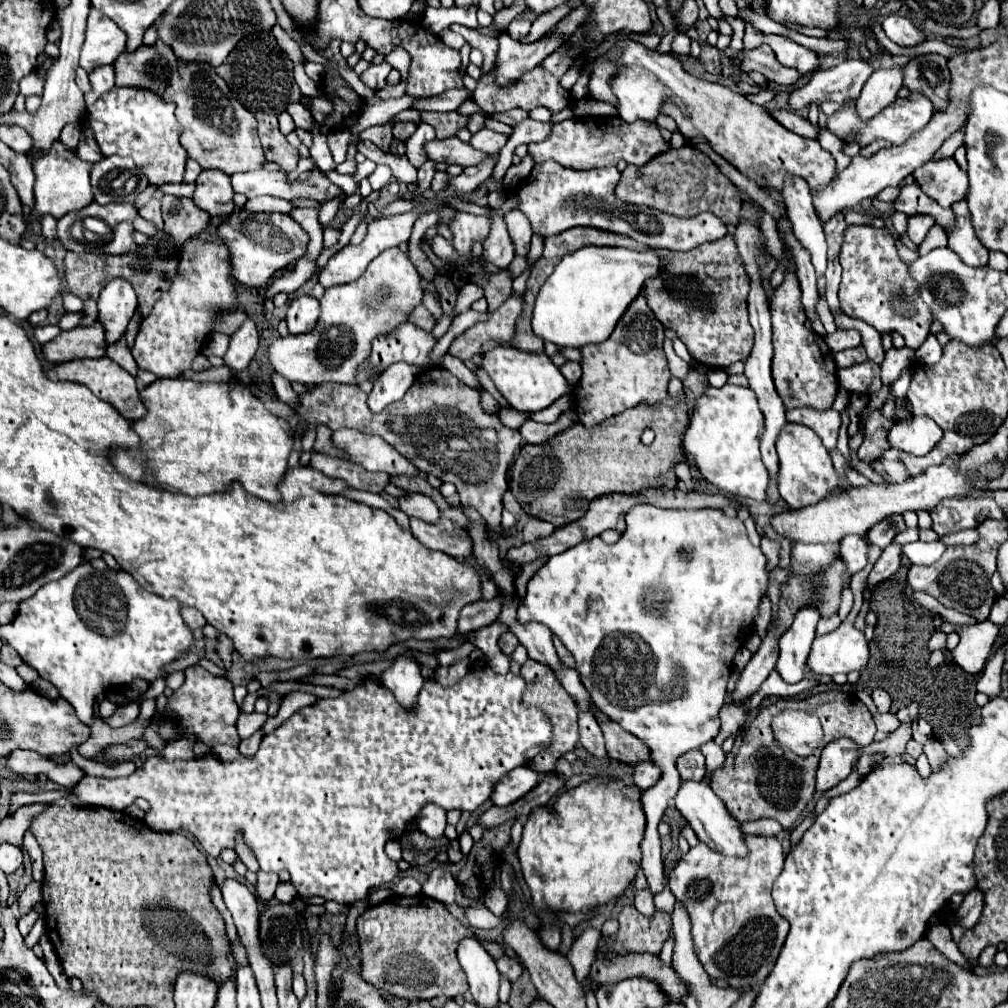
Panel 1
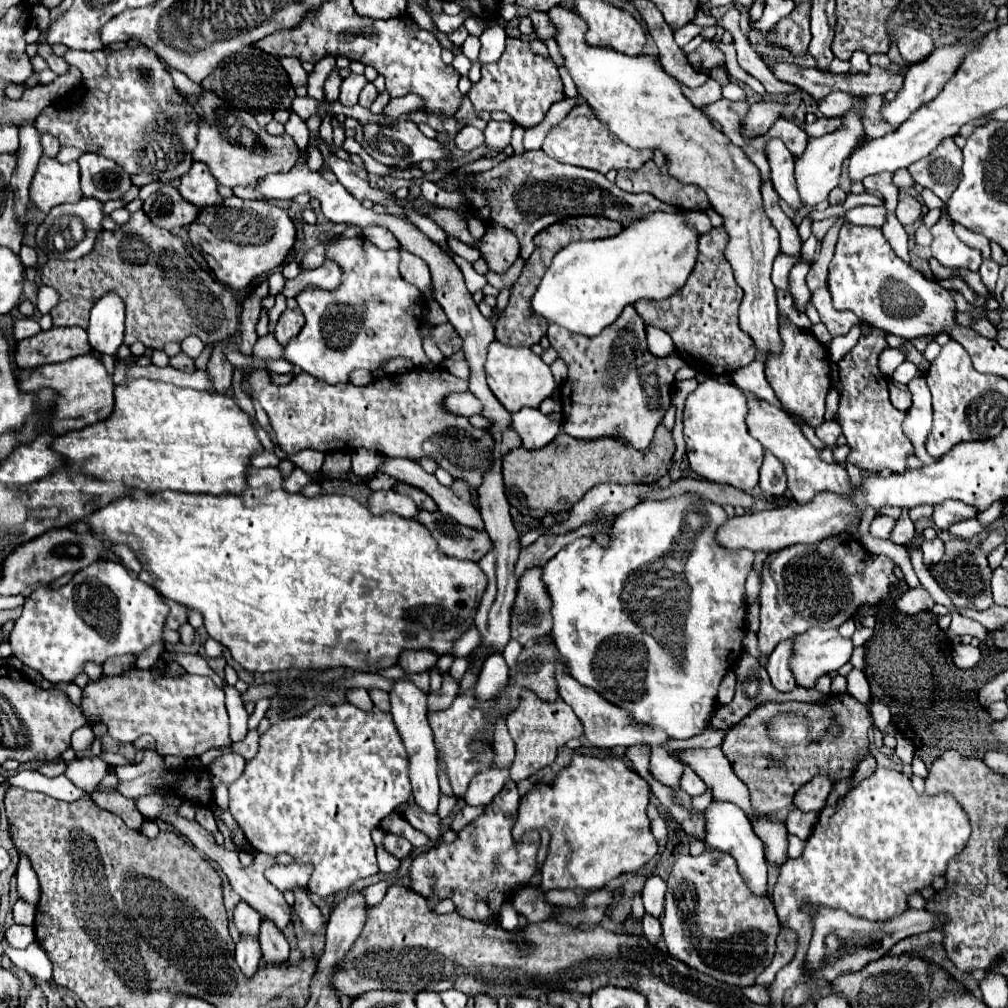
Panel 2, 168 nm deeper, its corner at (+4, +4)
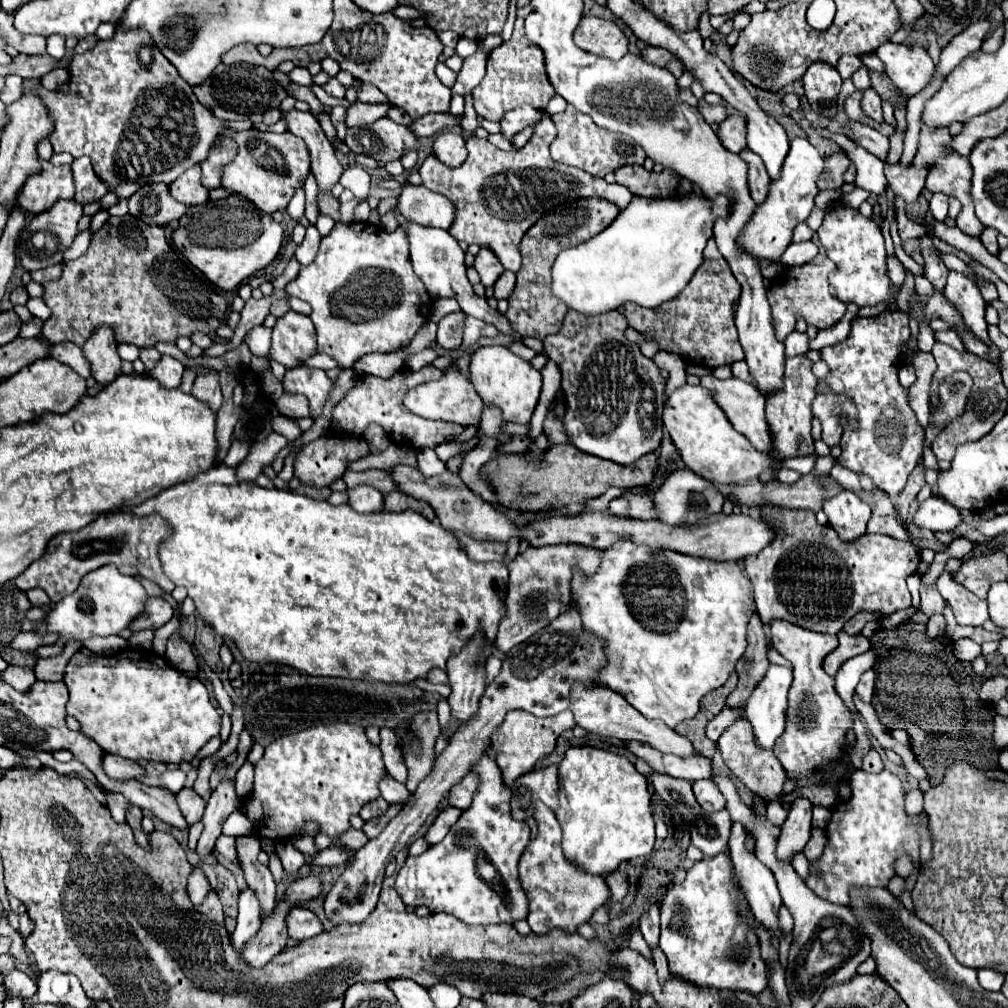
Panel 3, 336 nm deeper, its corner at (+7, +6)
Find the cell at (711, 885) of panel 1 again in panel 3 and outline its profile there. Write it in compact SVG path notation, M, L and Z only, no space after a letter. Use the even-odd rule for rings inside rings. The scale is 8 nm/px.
M720 853L712 859L702 859L694 863L692 869L686 871L686 879L674 883L664 899L662 899L662 933L660 933L660 949L668 957L670 973L702 987L730 989L730 991L748 991L758 995L766 989L766 965L760 959L760 947L754 931L744 925L738 917L738 893L730 879L728 855Z

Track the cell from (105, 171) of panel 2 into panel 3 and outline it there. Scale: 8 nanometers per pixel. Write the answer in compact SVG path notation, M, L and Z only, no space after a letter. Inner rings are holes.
M80 157L74 159L72 167L72 177L76 183L76 195L74 201L78 201L80 205L98 201L102 195L108 193L108 187L96 177L92 165L90 165L90 157Z

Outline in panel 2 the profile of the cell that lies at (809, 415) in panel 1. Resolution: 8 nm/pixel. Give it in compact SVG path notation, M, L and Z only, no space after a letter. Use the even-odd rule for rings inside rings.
M831 419L831 421L823 421L817 429L815 429L815 435L827 445L827 447L835 447L835 439L841 435L841 425Z

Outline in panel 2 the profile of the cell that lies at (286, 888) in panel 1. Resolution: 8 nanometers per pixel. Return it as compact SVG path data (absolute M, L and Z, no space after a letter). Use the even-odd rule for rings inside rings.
M291 863L291 865L273 865L269 871L267 871L267 879L281 891L293 891L295 887L307 887L307 881L309 881L309 867L307 865L297 865L297 863Z

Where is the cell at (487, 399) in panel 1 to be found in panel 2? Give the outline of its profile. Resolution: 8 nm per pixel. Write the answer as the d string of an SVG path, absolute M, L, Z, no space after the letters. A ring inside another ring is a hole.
M467 391L467 393L451 393L443 403L445 403L447 411L463 415L463 417L471 417L471 415L481 413L481 401L471 391Z

